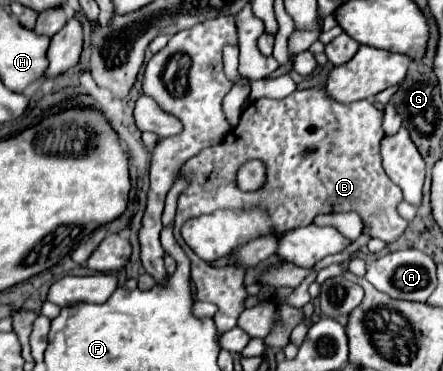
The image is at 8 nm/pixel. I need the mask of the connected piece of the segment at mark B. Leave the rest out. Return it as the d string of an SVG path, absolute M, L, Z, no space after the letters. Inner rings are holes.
M304 90L292 92L282 100L258 98L244 108L238 126L218 146L202 150L184 164L182 176L190 178L190 186L178 200L174 236L192 262L190 278L196 286L196 298L218 306L214 316L216 340L236 326L238 316L246 308L246 268L228 264L226 270L220 270L220 266L200 260L180 236L182 224L192 216L212 214L220 208L262 208L270 214L272 230L286 232L312 224L318 214L356 210L374 238L386 244L394 242L404 234L408 222L396 212L402 192L382 168L382 138L382 112L370 100L342 104L324 90ZM248 160L262 160L266 164L266 182L256 192L240 192L236 188L236 172Z

